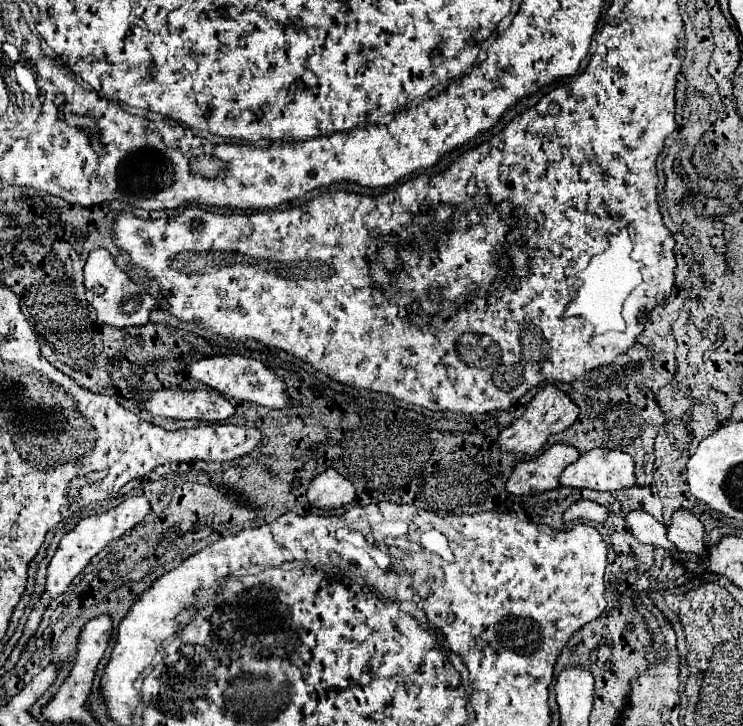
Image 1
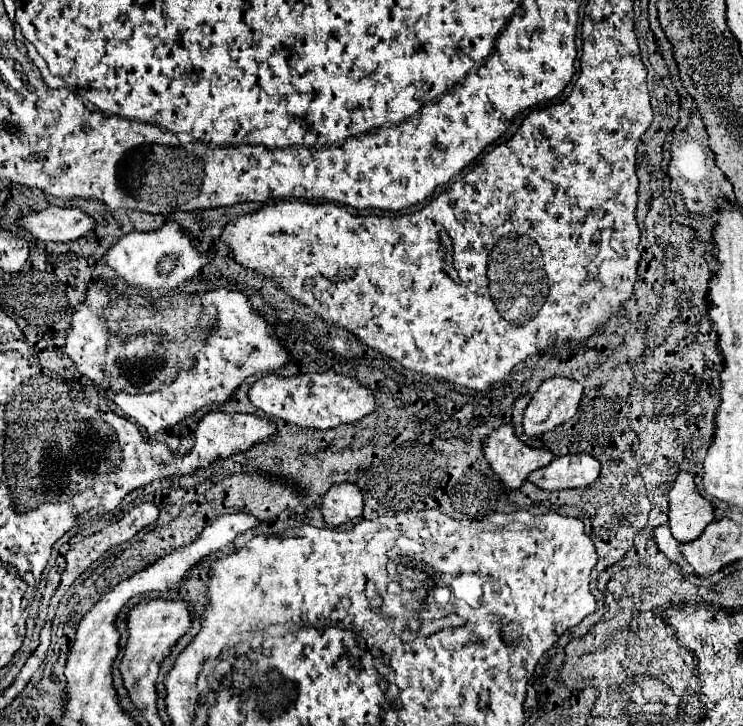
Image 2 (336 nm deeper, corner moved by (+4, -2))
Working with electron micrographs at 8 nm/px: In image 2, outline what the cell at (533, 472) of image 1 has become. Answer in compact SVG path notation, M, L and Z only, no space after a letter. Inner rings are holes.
M502 425L484 441L484 457L508 489L520 489L528 475L552 463L548 449L532 449L518 441L512 425Z

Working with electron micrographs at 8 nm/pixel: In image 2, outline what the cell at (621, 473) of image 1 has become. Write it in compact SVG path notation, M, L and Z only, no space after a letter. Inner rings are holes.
M576 453L566 457L556 457L548 467L528 475L528 481L546 491L588 487L600 475L600 461L590 453Z

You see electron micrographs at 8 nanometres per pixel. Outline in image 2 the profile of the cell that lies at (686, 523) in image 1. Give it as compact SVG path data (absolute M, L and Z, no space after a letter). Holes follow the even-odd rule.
M680 473L672 491L668 493L668 525L680 543L690 543L702 535L706 525L714 521L714 509L694 485L690 473Z

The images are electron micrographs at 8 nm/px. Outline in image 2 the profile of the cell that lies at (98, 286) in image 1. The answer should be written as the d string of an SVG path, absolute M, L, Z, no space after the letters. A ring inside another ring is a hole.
M166 223L158 231L132 231L120 237L104 255L104 263L116 271L126 285L136 287L142 295L150 295L154 291L170 291L186 283L190 277L200 271L210 259L210 251L200 253L196 245L190 243L190 237L176 225Z

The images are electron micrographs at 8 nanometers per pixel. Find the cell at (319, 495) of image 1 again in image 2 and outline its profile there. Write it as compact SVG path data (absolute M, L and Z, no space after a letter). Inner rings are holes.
M344 481L328 489L328 493L322 499L320 511L324 515L324 521L336 527L336 525L342 525L342 523L348 523L360 517L362 507L364 503L362 503L360 489L354 483Z

